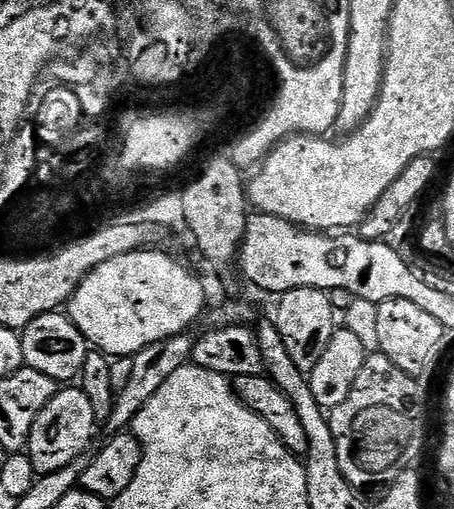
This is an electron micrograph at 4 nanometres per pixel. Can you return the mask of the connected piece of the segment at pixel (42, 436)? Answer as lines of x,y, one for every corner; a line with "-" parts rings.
66,386
59,390
50,399
48,406
44,406
44,410
40,410
30,431
28,455
35,473
38,476
43,476
44,474
52,474
56,470
64,470
64,466
68,466
76,458
87,455
88,449
86,447
94,440
94,427
96,427
96,421
92,414
92,402
88,402
88,394
84,394
81,387
78,386

